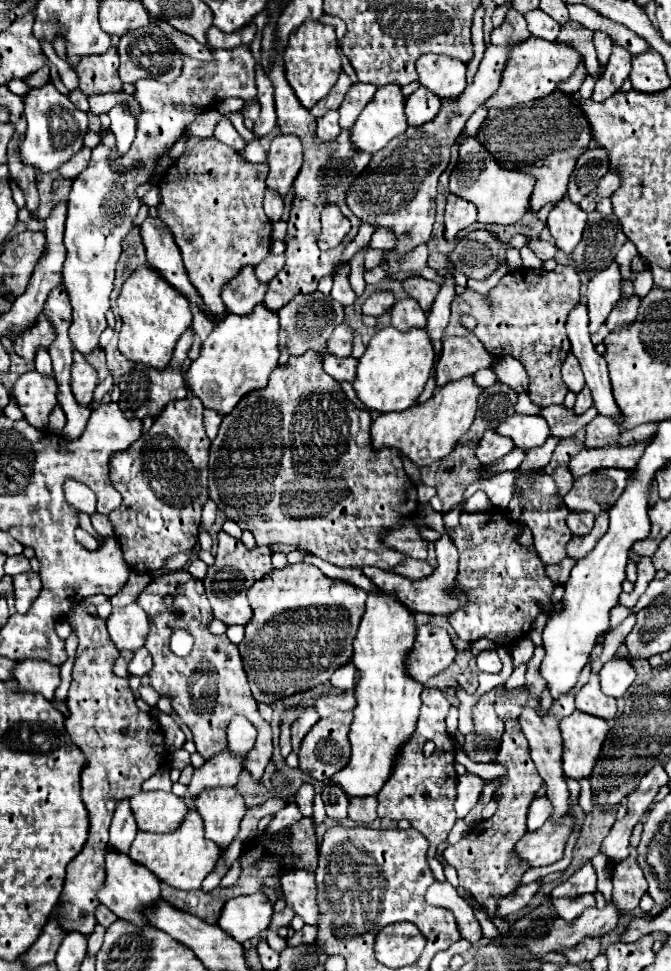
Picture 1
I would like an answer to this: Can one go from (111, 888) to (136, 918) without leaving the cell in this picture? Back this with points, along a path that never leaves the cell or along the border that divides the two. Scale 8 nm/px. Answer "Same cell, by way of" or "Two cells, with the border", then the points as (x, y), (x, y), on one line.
Same cell, by way of (129, 900)

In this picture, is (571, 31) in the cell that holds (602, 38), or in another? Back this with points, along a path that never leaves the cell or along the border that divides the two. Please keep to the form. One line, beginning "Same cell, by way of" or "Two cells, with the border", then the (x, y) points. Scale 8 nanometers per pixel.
Two cells, with the border (595, 32), (593, 41), (594, 46), (596, 47), (597, 57), (600, 63), (600, 72)

